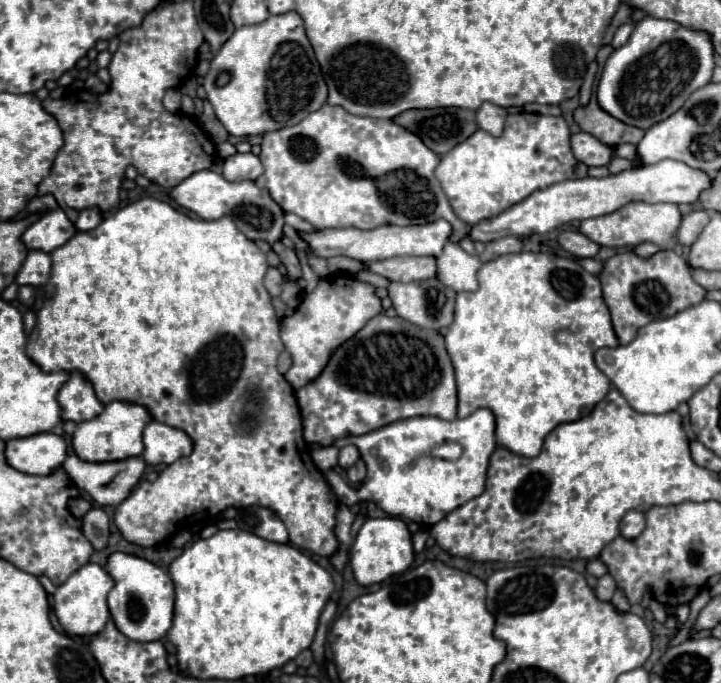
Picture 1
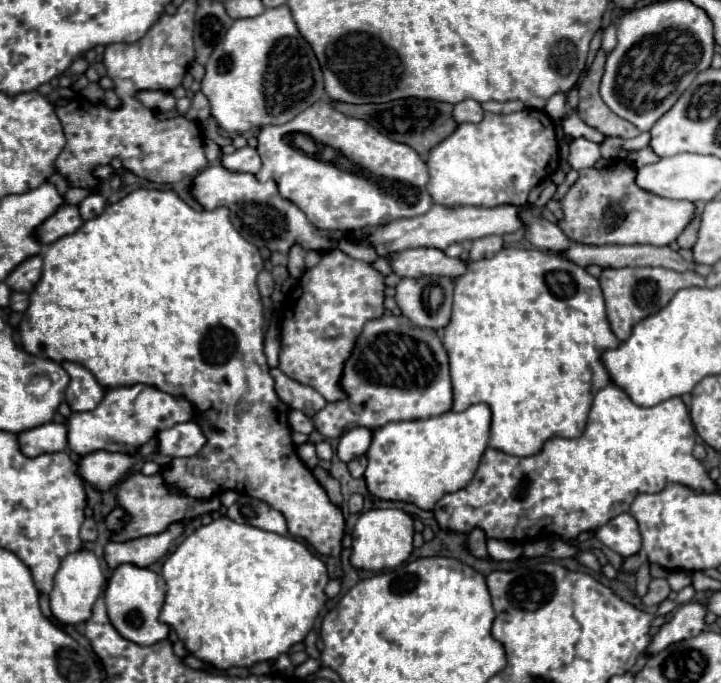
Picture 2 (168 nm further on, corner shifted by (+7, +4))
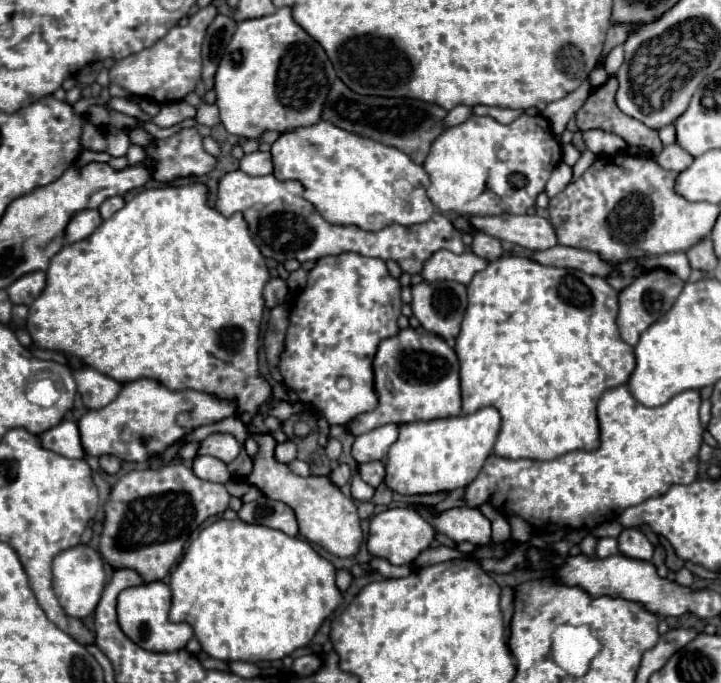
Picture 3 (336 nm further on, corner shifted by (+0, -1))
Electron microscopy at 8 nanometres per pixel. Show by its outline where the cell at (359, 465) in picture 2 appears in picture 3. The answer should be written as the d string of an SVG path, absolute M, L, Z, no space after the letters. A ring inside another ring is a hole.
M371 461L371 463L363 463L359 465L359 475L361 479L371 485L371 487L377 487L383 477L385 477L385 465L381 461Z

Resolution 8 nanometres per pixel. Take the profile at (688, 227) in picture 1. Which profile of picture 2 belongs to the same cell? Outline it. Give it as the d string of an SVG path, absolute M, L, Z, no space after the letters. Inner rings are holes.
M696 216L696 218L686 226L686 230L678 236L678 246L692 250L692 246L696 244L696 238L698 238L698 228L700 228L700 218Z

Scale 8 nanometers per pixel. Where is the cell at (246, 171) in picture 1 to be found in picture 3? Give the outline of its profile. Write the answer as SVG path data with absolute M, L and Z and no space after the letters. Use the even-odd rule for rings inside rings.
M255 151L251 155L245 155L239 163L239 169L245 171L247 175L269 175L269 173L273 173L271 153Z

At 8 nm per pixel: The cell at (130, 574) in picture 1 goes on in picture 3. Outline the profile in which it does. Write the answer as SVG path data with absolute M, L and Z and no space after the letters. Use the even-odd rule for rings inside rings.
M151 581L137 587L127 587L117 597L117 617L123 633L131 637L139 647L147 651L177 651L193 637L193 629L187 623L171 623L167 619L171 607L171 589L163 581Z

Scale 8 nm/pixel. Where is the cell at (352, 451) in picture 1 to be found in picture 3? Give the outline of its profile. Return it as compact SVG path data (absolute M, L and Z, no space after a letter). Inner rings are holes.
M397 425L377 427L355 439L351 455L357 463L383 459L387 455L387 449L395 443L395 439L397 439Z

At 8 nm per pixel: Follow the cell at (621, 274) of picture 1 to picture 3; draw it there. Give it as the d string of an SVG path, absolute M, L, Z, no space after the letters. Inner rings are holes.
M651 269L649 273L643 273L631 285L627 285L619 293L619 315L617 315L617 327L619 327L623 341L629 345L637 345L639 335L673 307L675 299L683 291L683 285L685 281L681 281L677 275L665 269Z

